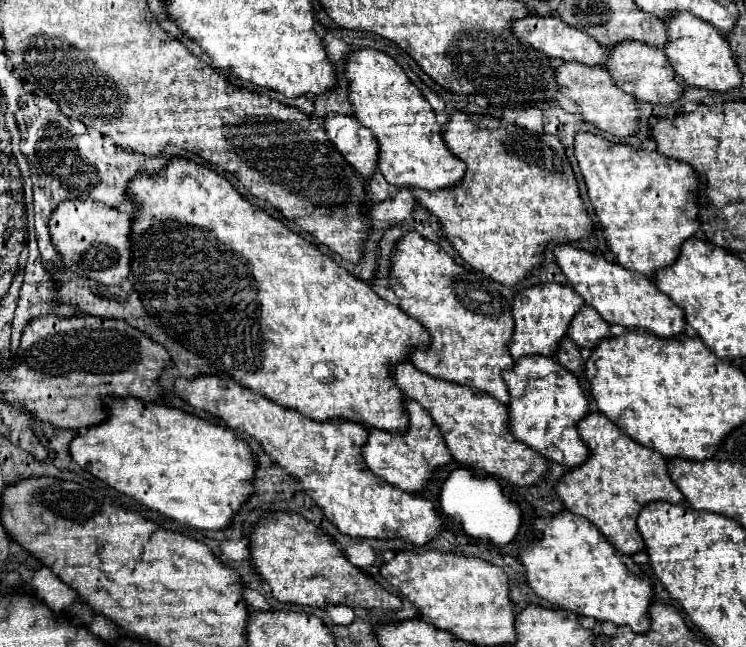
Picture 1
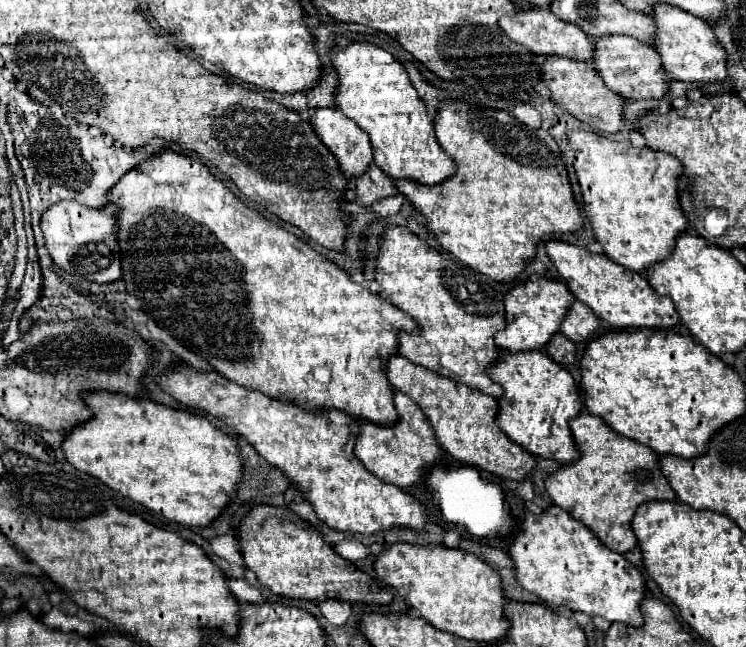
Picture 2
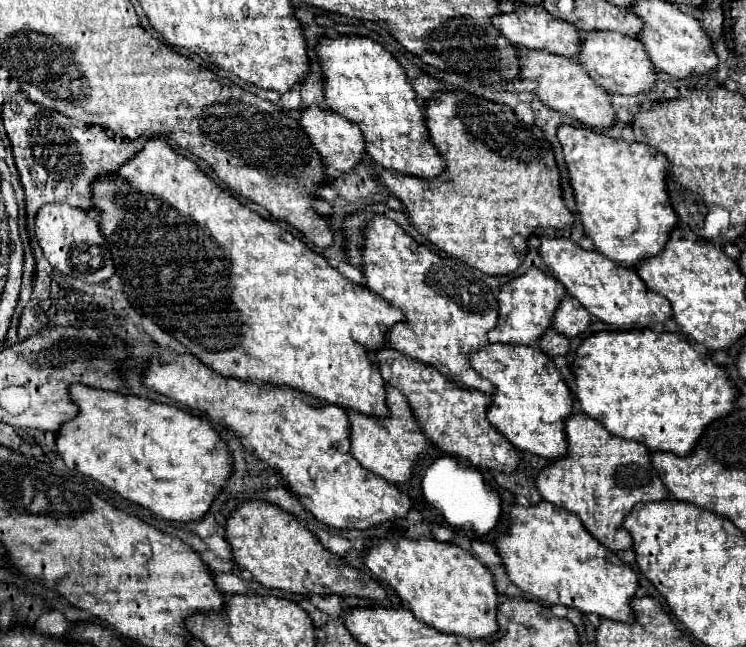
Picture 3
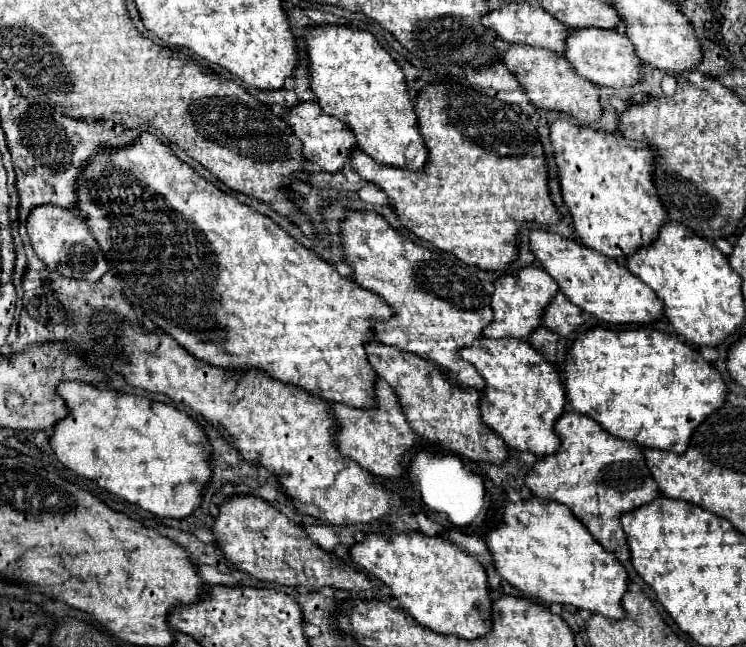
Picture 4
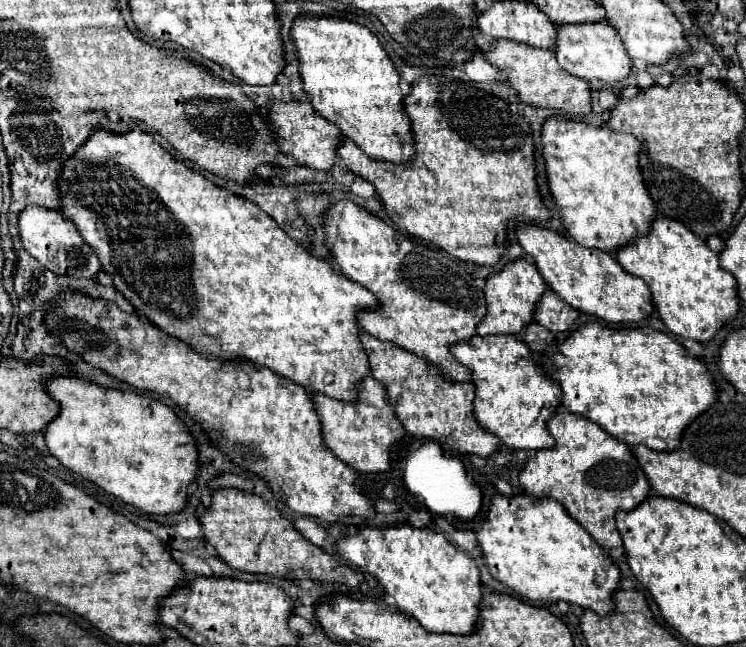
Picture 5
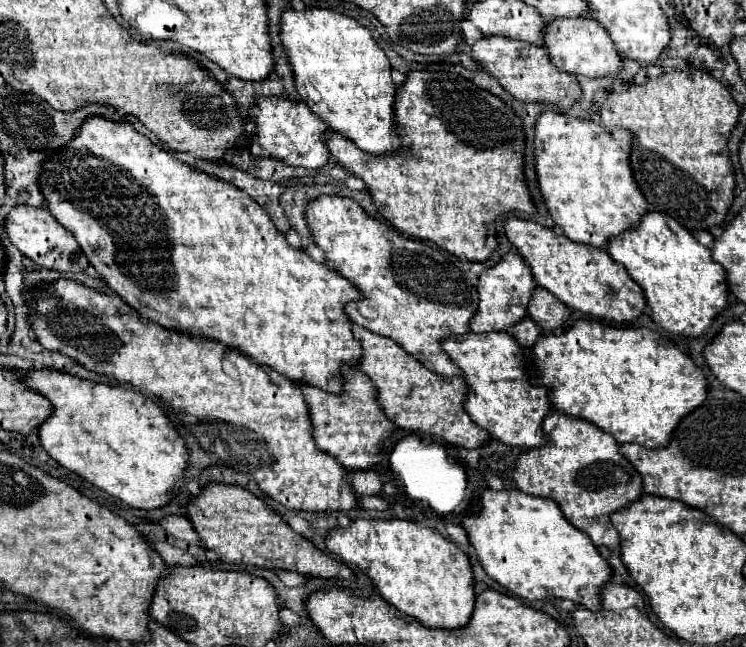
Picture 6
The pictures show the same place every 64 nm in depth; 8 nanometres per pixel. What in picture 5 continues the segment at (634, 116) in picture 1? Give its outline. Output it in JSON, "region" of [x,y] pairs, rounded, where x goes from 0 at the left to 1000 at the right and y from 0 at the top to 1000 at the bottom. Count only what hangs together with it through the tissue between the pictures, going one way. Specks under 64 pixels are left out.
{"region":[[[665,62],[654,77],[646,77],[654,99],[678,111],[684,136],[692,139],[694,151],[710,164],[745,167],[761,176],[788,176],[791,173],[791,133],[786,124],[772,121],[753,108],[743,90],[740,77],[716,74],[708,68],[686,65],[686,62]]]}

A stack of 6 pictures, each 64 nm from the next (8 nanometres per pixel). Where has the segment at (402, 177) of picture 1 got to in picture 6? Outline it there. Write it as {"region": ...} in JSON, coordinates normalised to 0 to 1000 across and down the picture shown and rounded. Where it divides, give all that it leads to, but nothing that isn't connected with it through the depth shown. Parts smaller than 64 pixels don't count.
{"region":[[[381,12],[375,22],[375,59],[394,114],[394,133],[421,176],[426,176],[448,204],[472,216],[483,232],[491,232],[496,238],[523,238],[534,232],[534,210],[525,189],[531,130],[523,121],[520,90],[509,77],[493,43],[483,40],[475,28],[437,12]]]}

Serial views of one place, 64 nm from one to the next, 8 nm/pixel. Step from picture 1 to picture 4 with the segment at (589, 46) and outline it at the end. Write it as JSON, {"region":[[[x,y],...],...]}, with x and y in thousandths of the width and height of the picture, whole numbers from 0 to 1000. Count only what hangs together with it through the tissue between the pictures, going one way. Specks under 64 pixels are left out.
{"region":[[[686,3],[684,9],[673,9],[668,15],[660,15],[654,22],[646,25],[646,37],[654,46],[662,46],[668,59],[673,59],[676,65],[684,68],[708,68],[708,71],[718,71],[718,74],[732,74],[740,80],[753,83],[756,80],[756,59],[761,43],[753,40],[743,25],[737,25],[732,15],[727,15],[727,9],[721,3]]]}

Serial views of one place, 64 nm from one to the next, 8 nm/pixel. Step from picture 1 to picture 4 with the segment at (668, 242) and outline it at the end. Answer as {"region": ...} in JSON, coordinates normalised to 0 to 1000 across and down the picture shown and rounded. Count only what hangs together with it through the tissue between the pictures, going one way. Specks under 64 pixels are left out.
{"region":[[[745,185],[737,195],[737,223],[743,229],[743,250],[748,257],[753,309],[783,380],[796,383],[823,402],[834,402],[882,365],[885,349],[893,343],[893,325],[887,321],[874,287],[877,238],[869,223],[858,216],[842,216],[826,204],[818,207],[791,195],[772,195],[761,185]]]}

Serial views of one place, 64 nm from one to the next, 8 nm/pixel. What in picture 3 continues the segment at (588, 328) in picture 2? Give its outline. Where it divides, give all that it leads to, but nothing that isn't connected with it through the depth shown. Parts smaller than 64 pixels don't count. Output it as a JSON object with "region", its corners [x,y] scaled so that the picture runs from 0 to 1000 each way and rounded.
{"region":[[[756,457],[743,482],[740,507],[759,522],[769,522],[780,516],[788,507],[788,501],[791,501],[788,479],[777,473],[775,464],[769,464],[767,457]]]}

